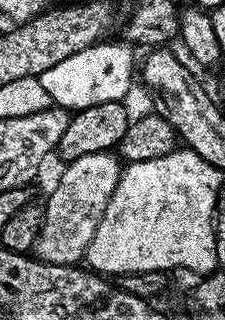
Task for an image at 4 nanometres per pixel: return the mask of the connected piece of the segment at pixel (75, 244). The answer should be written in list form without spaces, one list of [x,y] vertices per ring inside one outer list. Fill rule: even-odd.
[[[109,151],[82,155],[82,159],[74,159],[63,167],[64,174],[61,175],[60,182],[53,187],[52,194],[44,205],[44,223],[36,240],[34,253],[39,260],[51,265],[76,265],[85,260],[90,243],[98,231],[98,223],[106,211],[106,203],[110,203],[110,195],[114,195],[114,187],[118,187],[122,161],[115,152]]]

